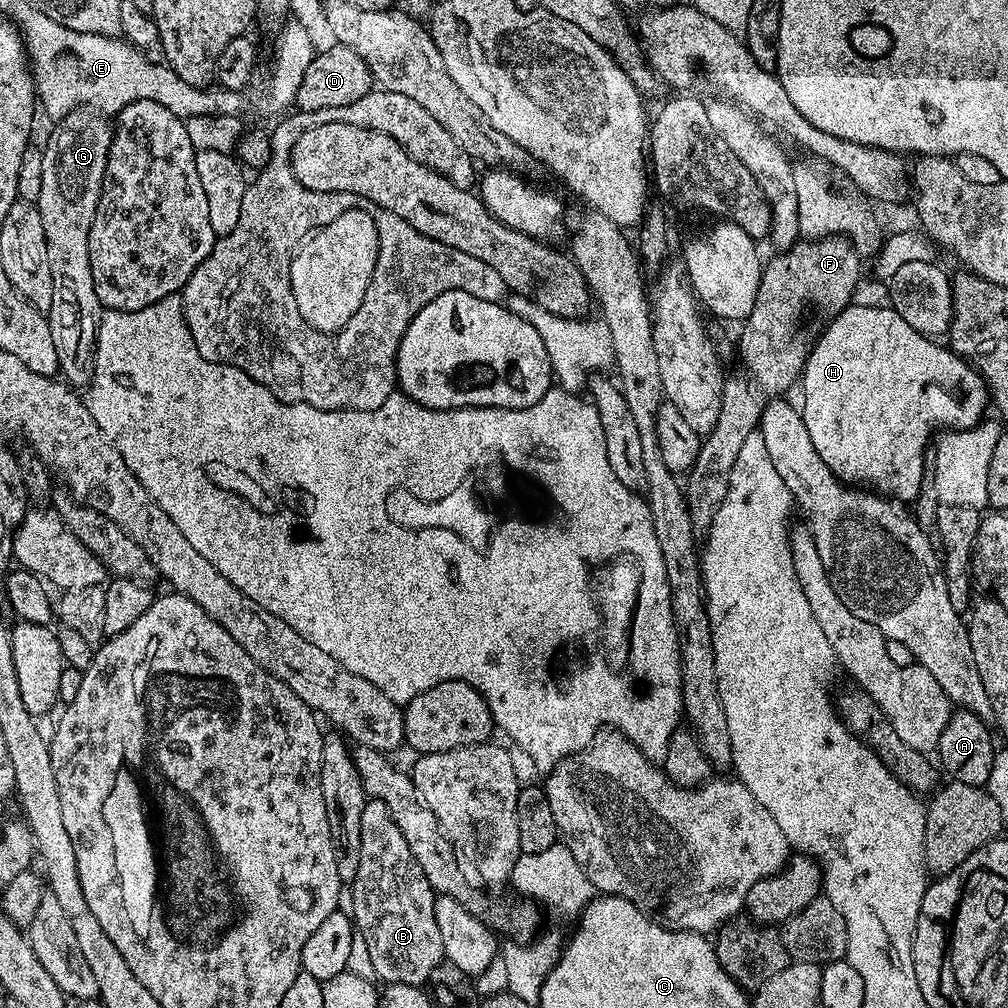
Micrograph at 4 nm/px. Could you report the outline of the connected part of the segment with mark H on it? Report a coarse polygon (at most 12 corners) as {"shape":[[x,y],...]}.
{"shape":[[849,303],[804,362],[832,475],[918,494],[937,430],[990,393],[891,306]]}

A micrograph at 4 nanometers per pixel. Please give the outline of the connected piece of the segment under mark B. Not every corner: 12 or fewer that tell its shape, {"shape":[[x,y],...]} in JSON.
{"shape":[[367,799],[353,918],[384,984],[443,963],[437,893],[386,804]]}

